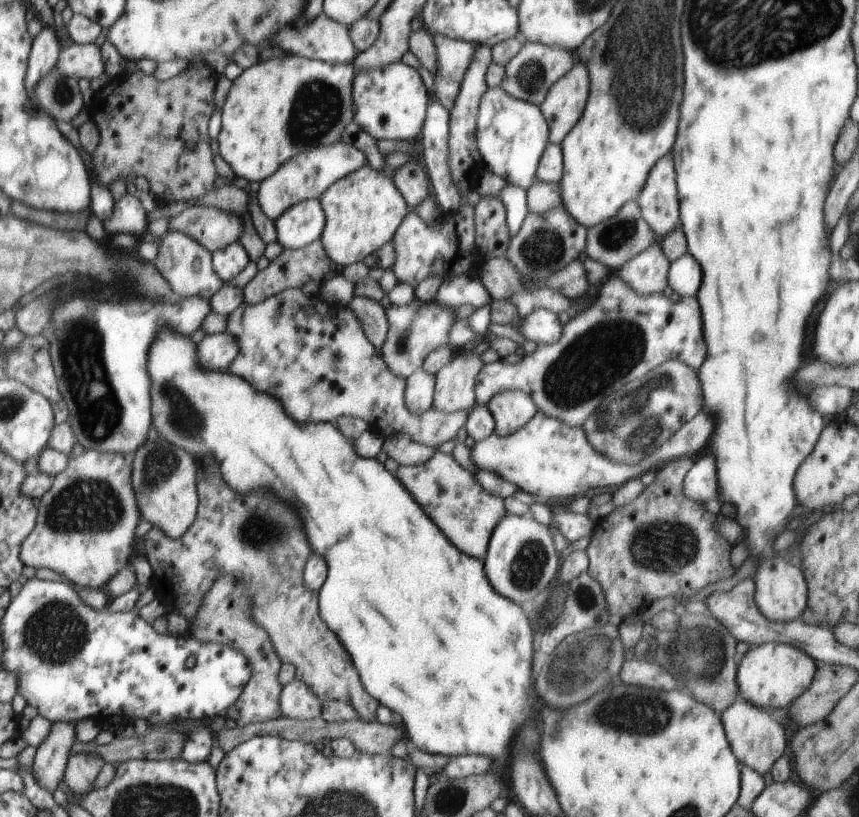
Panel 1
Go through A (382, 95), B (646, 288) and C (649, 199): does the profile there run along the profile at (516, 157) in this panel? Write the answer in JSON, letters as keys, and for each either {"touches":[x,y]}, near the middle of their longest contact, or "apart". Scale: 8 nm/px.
{"A":"apart","B":"apart","C":"apart"}

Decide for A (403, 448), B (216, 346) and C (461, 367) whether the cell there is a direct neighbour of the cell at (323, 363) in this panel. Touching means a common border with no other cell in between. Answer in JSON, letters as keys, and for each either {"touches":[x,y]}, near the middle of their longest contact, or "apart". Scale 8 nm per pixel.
{"A":{"touches":[411,439]},"B":{"touches":[238,347]},"C":{"touches":[449,412]}}

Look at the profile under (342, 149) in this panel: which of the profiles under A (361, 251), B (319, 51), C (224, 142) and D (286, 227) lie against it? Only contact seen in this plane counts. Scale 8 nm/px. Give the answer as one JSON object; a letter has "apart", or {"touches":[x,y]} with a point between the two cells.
{"A":{"touches":[340,178]},"B":"apart","C":{"touches":[299,153]},"D":{"touches":[294,204]}}

